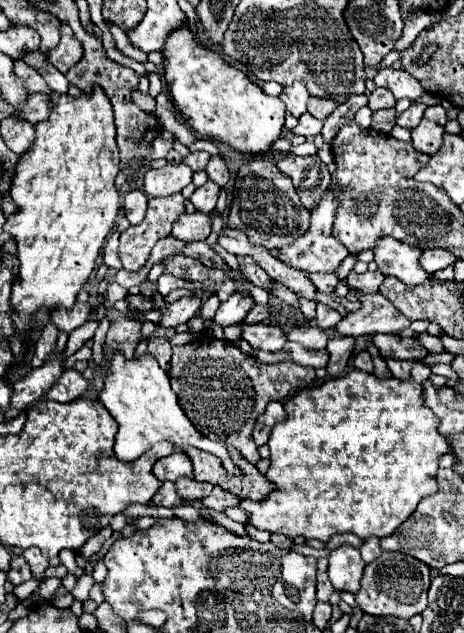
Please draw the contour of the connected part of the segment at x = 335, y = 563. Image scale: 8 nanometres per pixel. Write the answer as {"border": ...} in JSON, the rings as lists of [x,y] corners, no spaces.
{"border":[[[340,546],[332,550],[328,576],[332,586],[338,592],[352,592],[356,594],[360,590],[360,580],[364,574],[364,560],[360,558],[360,552],[352,546]]]}

